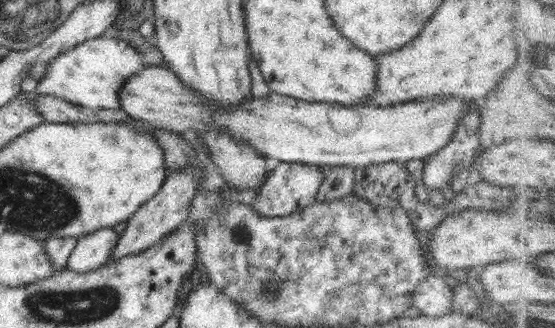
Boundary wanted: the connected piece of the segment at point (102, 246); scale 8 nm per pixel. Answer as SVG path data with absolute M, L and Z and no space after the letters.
M107 227L78 237L77 244L67 259L66 268L82 273L94 271L107 264L119 235L112 227Z

